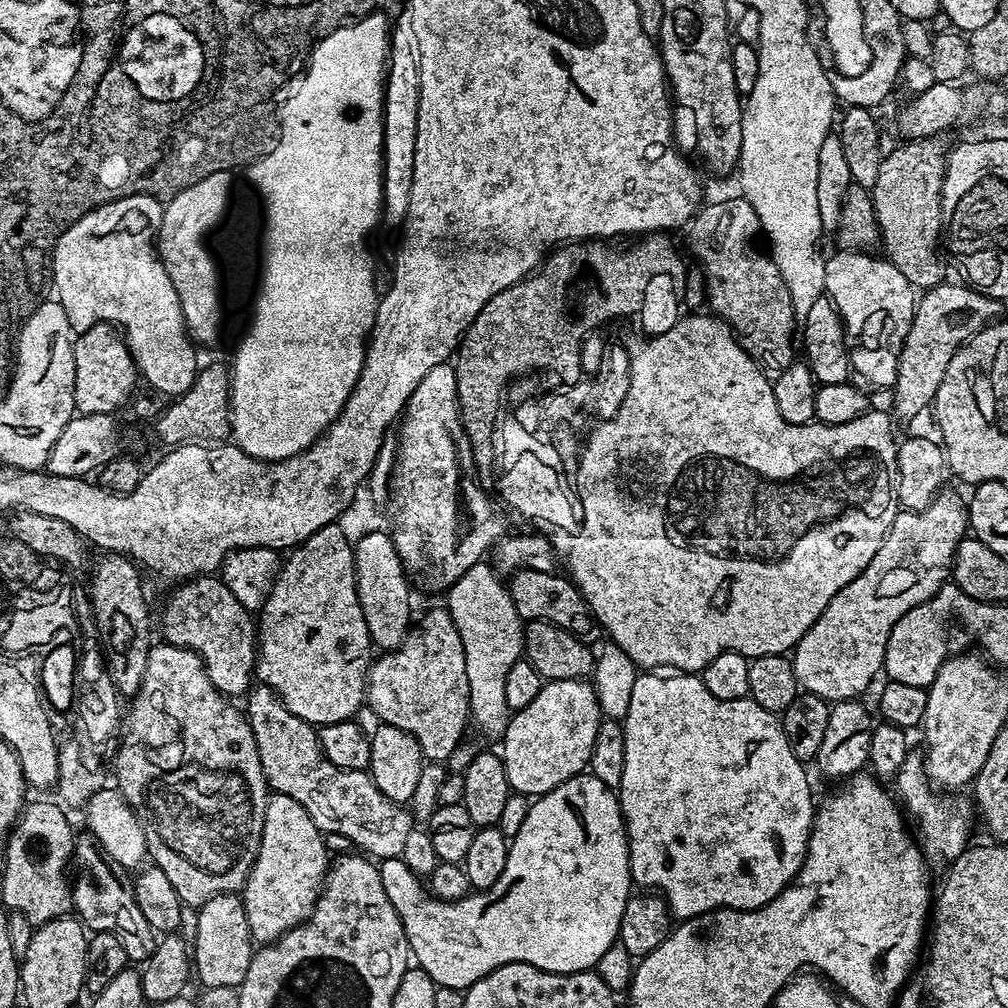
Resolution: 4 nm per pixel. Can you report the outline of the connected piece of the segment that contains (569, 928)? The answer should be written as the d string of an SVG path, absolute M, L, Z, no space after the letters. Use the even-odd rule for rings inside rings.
M581 774L570 778L566 782L562 782L562 786L554 786L554 790L550 790L544 796L535 797L529 803L526 822L522 822L522 830L518 830L518 834L511 837L508 845L506 870L502 870L502 874L498 874L498 882L494 882L494 886L483 890L469 891L468 895L461 900L438 900L425 885L424 888L420 885L421 877L413 873L410 866L401 858L381 859L378 867L382 878L382 890L386 890L386 898L390 898L390 902L406 930L408 947L415 963L422 970L426 970L426 974L430 974L430 978L439 987L461 990L468 989L471 984L478 982L486 974L507 964L529 964L538 970L546 970L554 974L570 974L571 972L586 972L595 969L602 954L606 954L606 950L610 950L610 946L617 943L622 914L626 910L628 897L634 892L630 854L628 853L628 832L624 828L624 815L620 809L619 795L613 789L608 788L606 782L602 782L591 774Z

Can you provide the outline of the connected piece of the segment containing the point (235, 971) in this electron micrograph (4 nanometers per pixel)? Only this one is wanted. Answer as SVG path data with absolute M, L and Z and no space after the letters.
M221 892L219 896L210 898L206 903L199 905L197 912L200 913L196 916L196 944L194 940L195 979L200 979L204 988L230 986L239 989L240 984L246 978L246 970L250 970L250 962L254 951L254 941L246 922L243 899L230 892Z

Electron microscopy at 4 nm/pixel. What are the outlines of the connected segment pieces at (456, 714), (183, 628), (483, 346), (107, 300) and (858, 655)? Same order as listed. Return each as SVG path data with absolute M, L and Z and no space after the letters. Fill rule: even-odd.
M447 607L432 608L420 620L420 633L409 635L404 643L398 648L385 651L383 654L377 655L372 661L372 666L368 670L368 687L366 689L366 704L367 707L372 707L372 712L377 716L377 721L380 724L389 724L390 726L398 726L398 730L406 730L406 734L410 734L418 742L420 751L423 752L425 761L447 761L452 751L455 750L461 741L465 739L464 727L469 727L469 709L468 695L470 687L467 686L466 678L466 658L463 654L462 638L458 626L454 626L452 616L448 612Z
M201 574L187 582L181 583L172 592L172 597L164 604L164 636L169 644L177 644L179 648L189 648L202 658L204 668L208 672L210 682L229 698L237 698L249 691L254 684L256 671L256 650L258 647L258 628L254 623L253 613L249 612L230 594L223 579L212 574Z
M663 232L644 234L629 248L611 248L611 243L598 240L569 242L553 247L544 258L544 263L532 273L524 277L514 286L494 294L486 306L474 318L474 322L464 332L460 346L454 353L456 370L456 402L460 405L460 427L464 429L468 443L476 446L488 439L488 420L492 412L493 401L496 400L500 384L504 378L513 374L526 374L536 370L547 370L549 367L557 371L565 371L565 375L573 375L576 368L576 345L584 343L586 336L593 335L608 316L624 314L627 318L637 315L642 306L642 293L650 278L656 274L668 273L680 278L684 272L684 264L672 245L671 235ZM468 396L480 396L480 408L475 408L468 401Z
M123 195L116 200L111 200L108 204L92 208L82 218L78 218L78 222L74 222L74 226L67 228L62 234L62 238L58 238L57 243L60 248L57 249L56 255L56 277L59 281L60 294L64 300L62 310L66 310L66 318L70 318L70 326L72 327L73 333L79 334L90 330L95 324L111 324L117 329L122 330L122 335L132 354L132 360L136 364L137 373L139 373L143 379L144 376L148 379L147 387L153 392L160 393L160 395L165 398L175 398L184 395L186 390L190 390L190 386L194 386L198 371L198 363L196 364L197 345L188 334L188 327L186 326L184 315L182 314L182 302L178 296L178 290L175 289L167 266L164 264L158 251L158 237L163 221L164 204L157 200L155 196Z
M948 491L937 492L930 506L921 512L897 511L882 546L878 546L878 554L870 558L866 570L862 570L862 574L854 578L854 582L842 586L842 590L838 590L838 594L830 598L830 606L822 610L818 622L814 622L814 626L806 630L804 637L796 643L790 659L797 685L804 692L813 692L818 698L829 702L855 700L863 697L863 692L871 686L876 675L881 675L890 630L894 630L902 614L926 602L949 579L949 569L956 556L956 548L969 531L965 501L962 496L960 500L958 493Z

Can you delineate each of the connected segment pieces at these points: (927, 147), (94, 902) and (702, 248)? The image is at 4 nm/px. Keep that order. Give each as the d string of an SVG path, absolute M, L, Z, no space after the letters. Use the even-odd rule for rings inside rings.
M925 136L923 140L900 142L892 153L885 155L878 166L878 178L872 187L872 205L880 227L882 252L891 264L902 270L902 275L917 290L927 290L935 284L945 283L942 255L942 182L950 151L950 144L940 136Z
M91 834L77 835L72 849L71 867L76 867L76 877L70 880L72 908L82 921L85 929L93 933L109 932L122 942L122 950L126 950L129 961L143 962L150 958L158 936L142 918L142 910L136 901L136 889L126 869L110 859L103 848L96 843ZM77 912L77 913L76 913Z
M735 195L729 200L705 203L693 215L686 228L688 244L704 271L708 304L712 307L709 309L736 333L746 354L773 381L794 362L792 331L795 328L797 331L798 321L790 302L790 290L786 290L778 266L762 247L758 214L743 195Z

